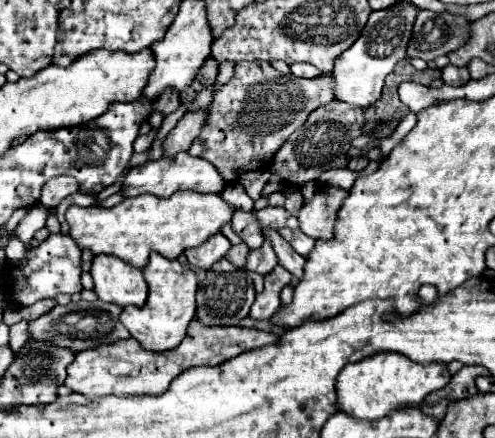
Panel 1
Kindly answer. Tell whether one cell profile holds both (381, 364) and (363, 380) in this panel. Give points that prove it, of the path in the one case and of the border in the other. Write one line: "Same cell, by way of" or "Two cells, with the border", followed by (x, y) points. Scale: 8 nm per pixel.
Same cell, by way of (375, 374)

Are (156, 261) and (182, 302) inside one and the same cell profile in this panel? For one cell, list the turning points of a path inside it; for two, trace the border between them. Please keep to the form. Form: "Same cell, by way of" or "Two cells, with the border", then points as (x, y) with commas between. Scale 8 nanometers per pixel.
Same cell, by way of (149, 273), (178, 304)

